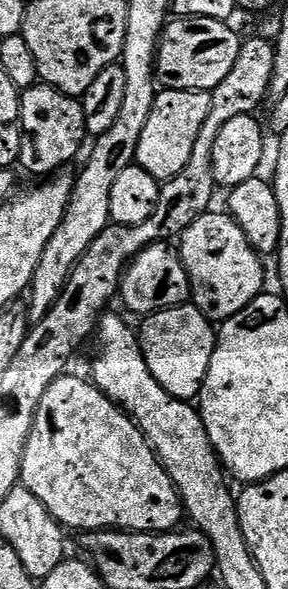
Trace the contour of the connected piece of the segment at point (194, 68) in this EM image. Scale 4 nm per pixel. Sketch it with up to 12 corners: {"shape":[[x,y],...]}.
{"shape":[[176,17],[156,50],[164,89],[211,91],[242,37],[231,24]]}

